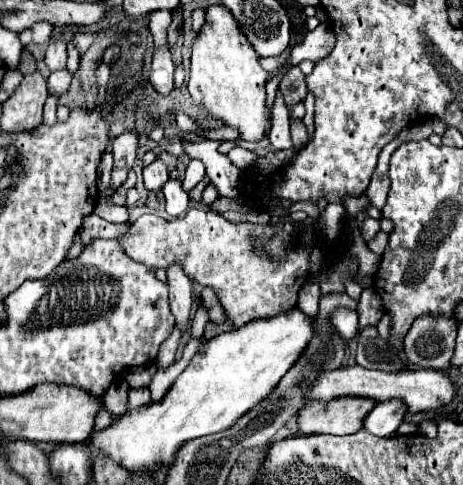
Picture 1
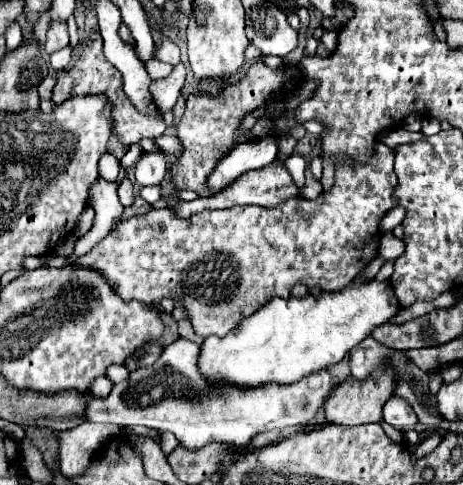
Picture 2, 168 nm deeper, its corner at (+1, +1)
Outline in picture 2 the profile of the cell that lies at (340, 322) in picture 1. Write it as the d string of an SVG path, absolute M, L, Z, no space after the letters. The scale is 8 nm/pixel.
M377 280L351 282L349 288L321 292L319 296L273 298L253 316L241 320L229 336L205 338L199 368L211 382L225 380L241 388L271 382L291 384L341 362L353 346L371 336L375 328L389 324L401 308L391 284Z

